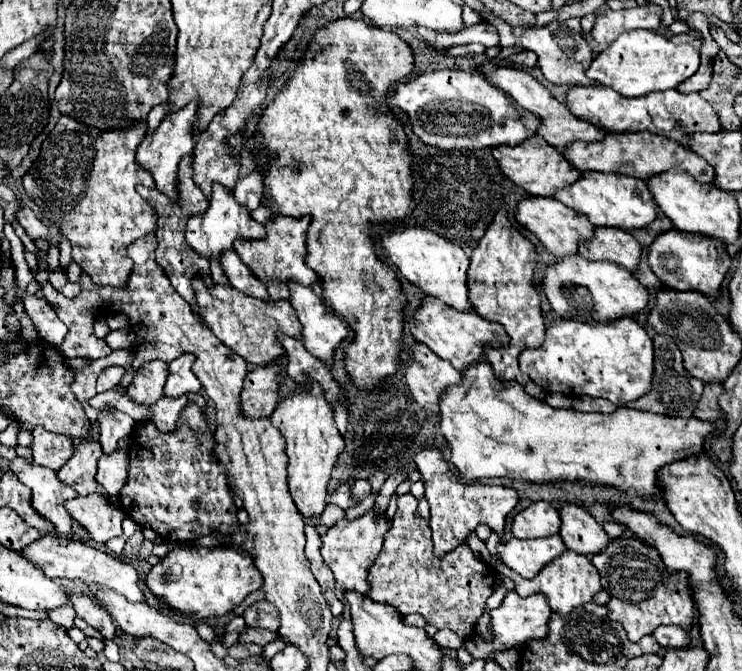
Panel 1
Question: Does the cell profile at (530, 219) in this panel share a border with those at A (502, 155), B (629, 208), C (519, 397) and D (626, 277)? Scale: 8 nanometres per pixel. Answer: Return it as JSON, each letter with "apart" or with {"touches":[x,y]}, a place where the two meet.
{"A":{"touches":[542,196]},"B":{"touches":[574,210]},"C":"apart","D":{"touches":[567,256]}}

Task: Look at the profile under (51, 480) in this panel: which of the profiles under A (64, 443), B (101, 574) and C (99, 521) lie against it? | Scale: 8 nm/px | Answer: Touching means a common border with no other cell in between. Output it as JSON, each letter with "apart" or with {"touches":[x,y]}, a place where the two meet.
{"A":{"touches":[43,466]},"B":{"touches":[59,539]},"C":{"touches":[67,509]}}

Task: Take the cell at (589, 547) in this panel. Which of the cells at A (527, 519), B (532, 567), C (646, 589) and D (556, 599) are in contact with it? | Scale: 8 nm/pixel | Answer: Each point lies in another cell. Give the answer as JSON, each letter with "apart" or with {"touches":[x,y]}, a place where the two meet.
{"A":{"touches":[561,521]},"B":{"touches":[562,541]},"C":{"touches":[603,549]},"D":{"touches":[578,553]}}

